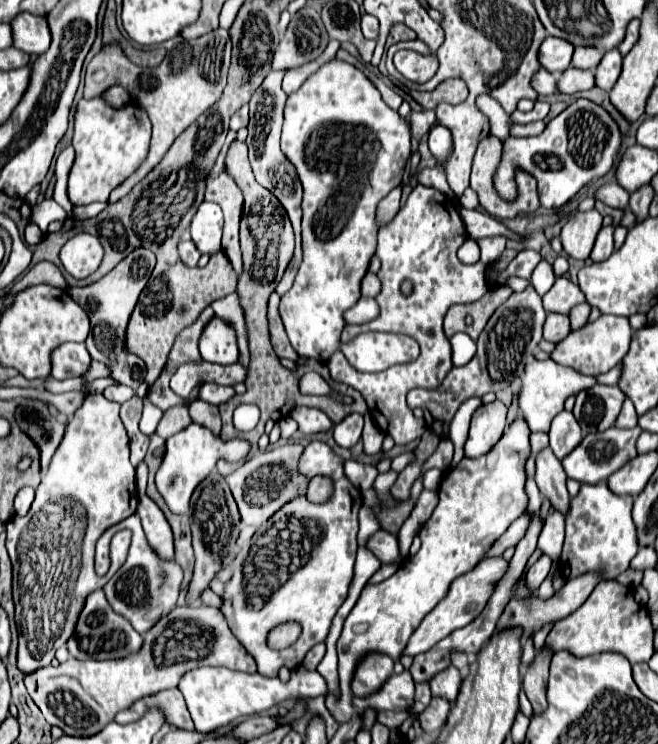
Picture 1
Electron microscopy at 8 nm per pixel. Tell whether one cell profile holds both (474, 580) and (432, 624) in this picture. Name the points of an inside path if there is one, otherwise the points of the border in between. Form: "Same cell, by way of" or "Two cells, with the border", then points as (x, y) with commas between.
Same cell, by way of (436, 625)

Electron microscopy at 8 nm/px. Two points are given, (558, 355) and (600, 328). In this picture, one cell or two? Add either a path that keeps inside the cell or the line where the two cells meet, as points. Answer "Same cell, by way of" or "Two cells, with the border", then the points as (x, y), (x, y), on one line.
Same cell, by way of (573, 353)

